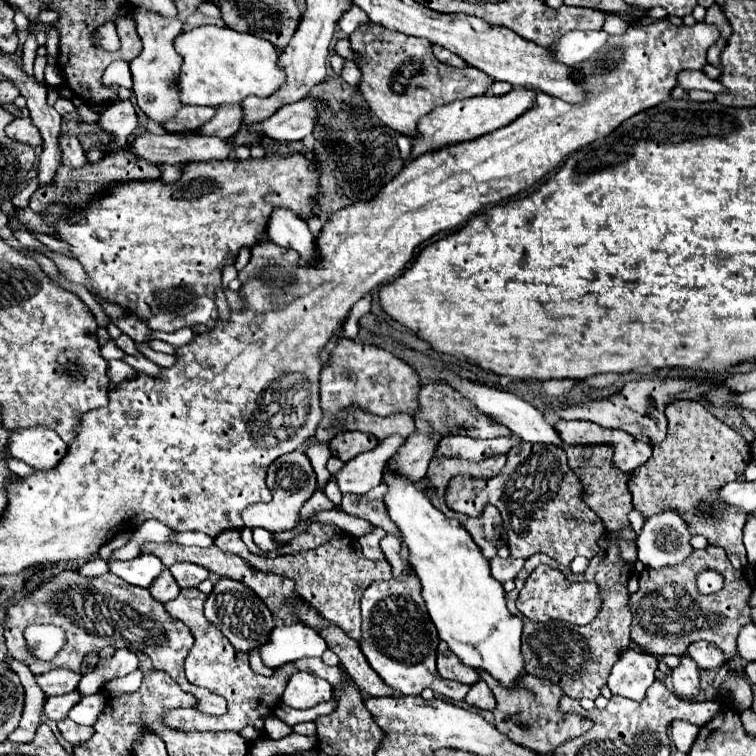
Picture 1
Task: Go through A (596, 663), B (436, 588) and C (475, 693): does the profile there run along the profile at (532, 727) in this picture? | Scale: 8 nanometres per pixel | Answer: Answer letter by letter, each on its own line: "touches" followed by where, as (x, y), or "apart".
A: touches (549, 680)
B: touches (499, 683)
C: touches (491, 691)

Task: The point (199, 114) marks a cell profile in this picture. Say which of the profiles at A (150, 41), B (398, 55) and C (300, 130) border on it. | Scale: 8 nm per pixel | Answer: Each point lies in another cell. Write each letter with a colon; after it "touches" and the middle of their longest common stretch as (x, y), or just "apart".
A: touches (172, 116)
B: apart
C: apart

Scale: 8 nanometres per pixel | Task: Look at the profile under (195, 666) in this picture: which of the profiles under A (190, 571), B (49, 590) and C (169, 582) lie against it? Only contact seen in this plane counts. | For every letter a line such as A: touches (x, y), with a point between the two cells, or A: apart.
A: touches (188, 587)
B: touches (184, 668)
C: touches (173, 597)

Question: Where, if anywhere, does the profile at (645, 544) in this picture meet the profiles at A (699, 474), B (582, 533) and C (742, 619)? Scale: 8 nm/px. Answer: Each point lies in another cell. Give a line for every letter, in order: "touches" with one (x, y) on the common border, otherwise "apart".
A: touches (677, 514)
B: apart
C: touches (671, 564)

